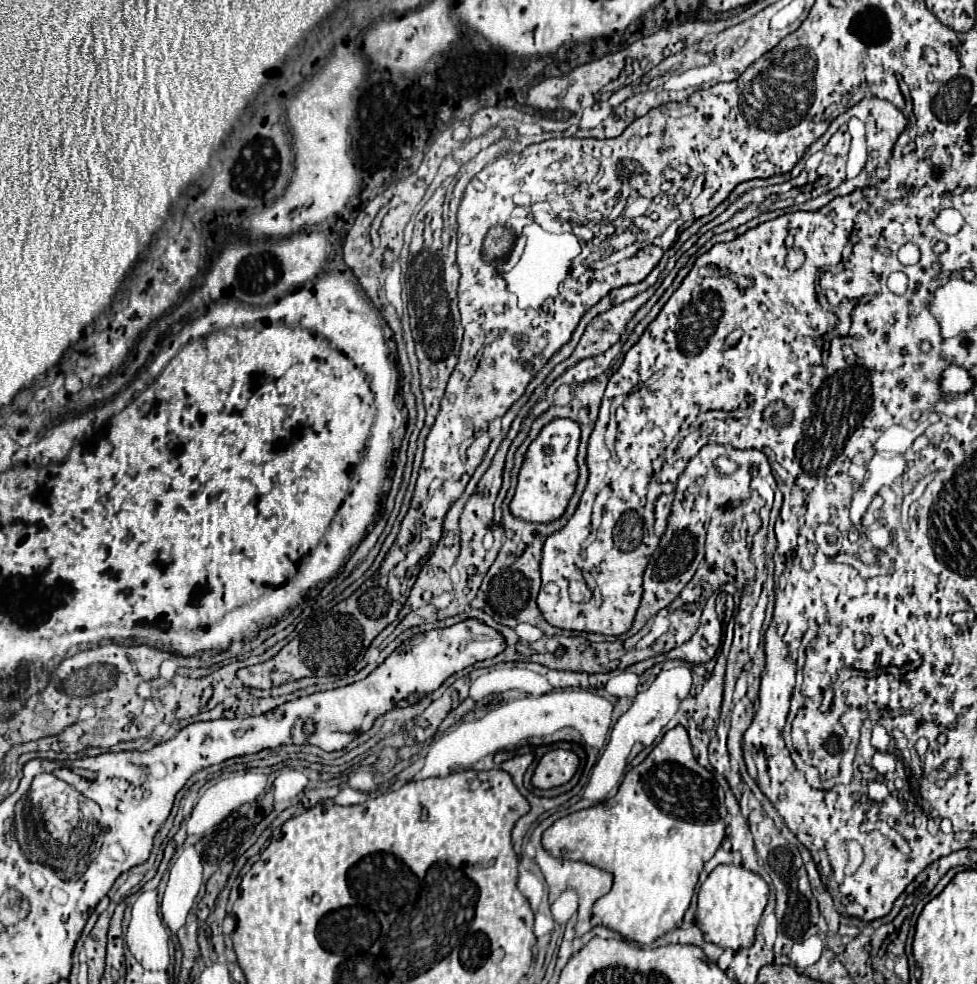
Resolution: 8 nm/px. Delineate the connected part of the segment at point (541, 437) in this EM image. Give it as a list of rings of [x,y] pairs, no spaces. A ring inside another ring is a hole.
[[[567,417],[553,419],[539,431],[539,435],[531,441],[523,457],[517,491],[509,505],[513,517],[531,523],[551,523],[565,513],[579,477],[579,467],[577,467],[579,439],[581,439],[579,423]]]

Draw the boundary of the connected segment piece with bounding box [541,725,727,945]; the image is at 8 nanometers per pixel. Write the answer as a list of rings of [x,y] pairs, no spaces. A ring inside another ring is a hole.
[[[683,725],[663,735],[643,763],[627,771],[617,795],[599,805],[557,819],[543,831],[543,849],[559,859],[583,861],[615,875],[609,895],[593,905],[593,915],[627,941],[651,945],[681,925],[699,873],[725,837],[725,795],[691,751]]]

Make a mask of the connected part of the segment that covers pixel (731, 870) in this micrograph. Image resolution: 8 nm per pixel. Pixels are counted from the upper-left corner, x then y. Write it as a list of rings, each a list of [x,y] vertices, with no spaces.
[[[719,865],[703,881],[697,897],[697,925],[701,927],[707,941],[733,951],[753,945],[755,929],[769,897],[769,887],[757,873],[745,871],[741,865]]]

